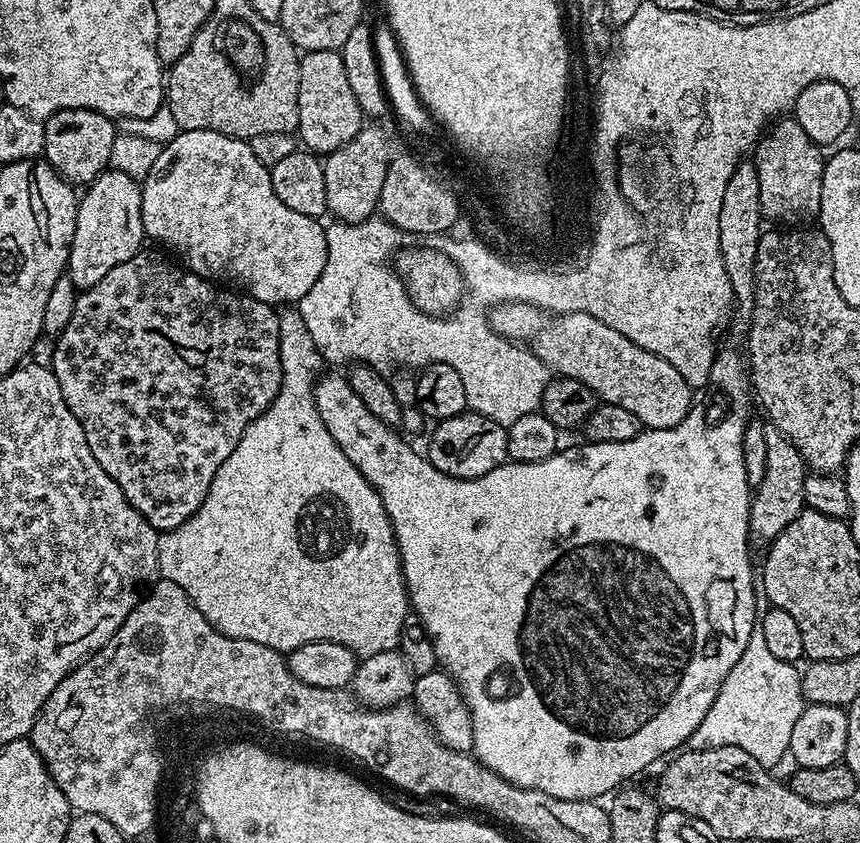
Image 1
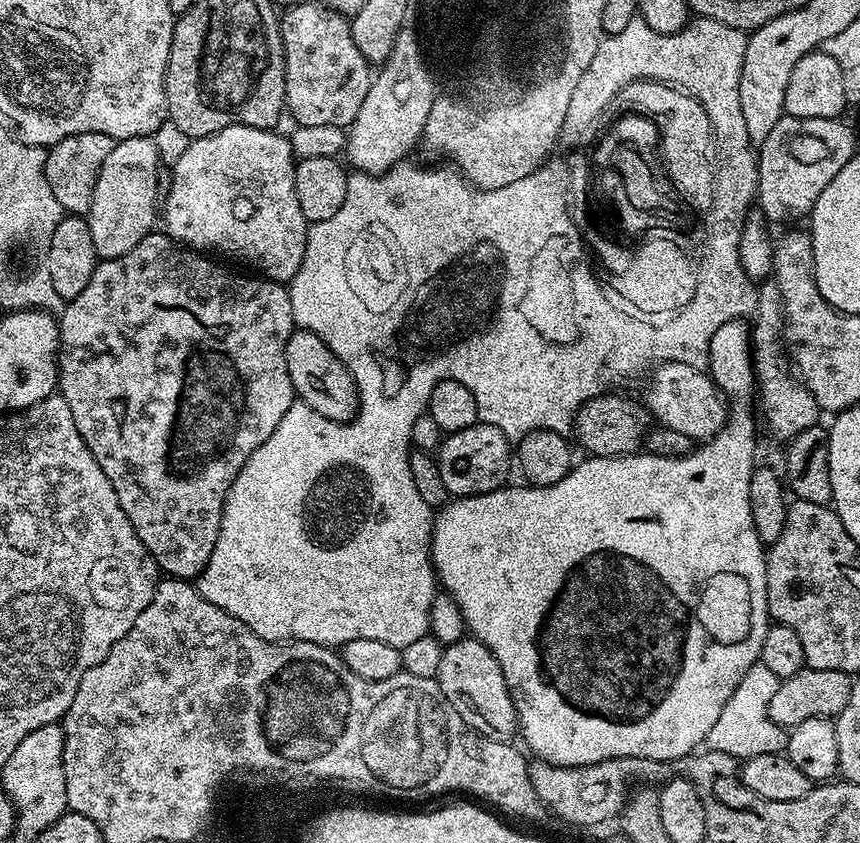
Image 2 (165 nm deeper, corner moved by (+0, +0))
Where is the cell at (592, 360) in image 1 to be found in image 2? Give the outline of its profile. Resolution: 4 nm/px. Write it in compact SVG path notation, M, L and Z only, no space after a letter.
M670 362L655 365L651 369L651 376L652 389L642 396L642 403L657 425L678 430L694 442L707 442L724 427L728 419L726 401L707 371L686 366L682 362Z

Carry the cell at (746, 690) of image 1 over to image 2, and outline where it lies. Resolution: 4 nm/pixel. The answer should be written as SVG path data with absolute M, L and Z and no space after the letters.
M757 662L746 672L730 696L726 707L718 716L718 722L707 734L705 745L709 751L728 753L737 760L757 757L758 754L783 753L787 749L787 731L769 718L770 699L773 698L780 680L762 663Z

